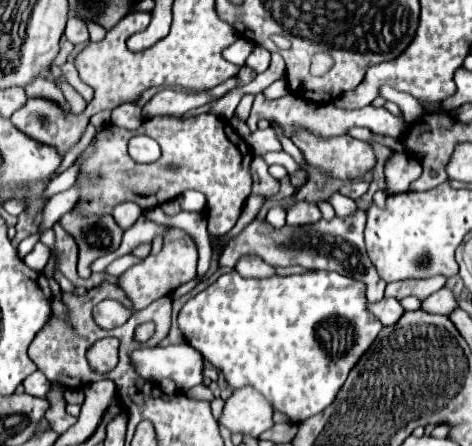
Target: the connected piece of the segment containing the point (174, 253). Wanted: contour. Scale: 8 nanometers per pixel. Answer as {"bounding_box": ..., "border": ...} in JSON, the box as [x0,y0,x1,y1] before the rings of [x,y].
{"bounding_box":[119,228,197,310],"border":[[[171,228],[163,240],[163,250],[157,256],[147,256],[141,264],[135,264],[125,274],[119,276],[119,286],[131,298],[133,308],[141,310],[153,300],[171,294],[177,286],[193,280],[197,276],[197,248],[193,240],[179,228]]]}

